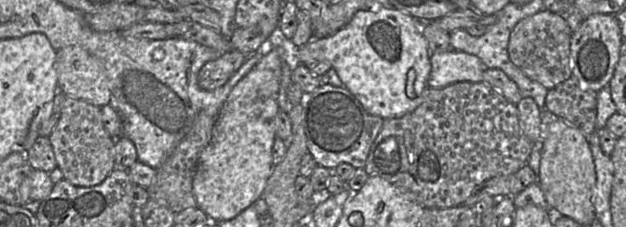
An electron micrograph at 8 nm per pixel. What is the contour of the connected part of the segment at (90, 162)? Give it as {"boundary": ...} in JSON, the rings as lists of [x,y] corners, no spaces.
{"boundary":[[[65,96],[60,118],[48,138],[63,179],[75,186],[90,187],[100,184],[116,169],[114,150],[116,139],[104,129],[99,106]]]}

